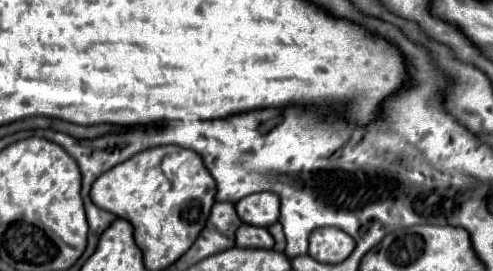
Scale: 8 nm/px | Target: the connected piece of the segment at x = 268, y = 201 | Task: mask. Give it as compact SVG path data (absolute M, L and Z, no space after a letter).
M274 192L250 194L236 204L236 212L242 222L268 228L280 216L280 198Z

